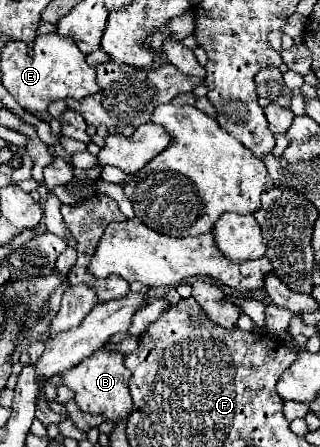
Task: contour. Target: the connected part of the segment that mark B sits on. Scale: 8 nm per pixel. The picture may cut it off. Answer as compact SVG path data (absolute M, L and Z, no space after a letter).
M106 346L96 350L90 358L84 358L78 366L66 370L62 374L62 380L68 388L74 390L74 400L78 402L80 410L90 412L90 414L104 414L106 420L120 420L128 418L132 412L132 398L128 394L128 380L130 380L130 370L124 366L126 354L118 350L108 350Z

